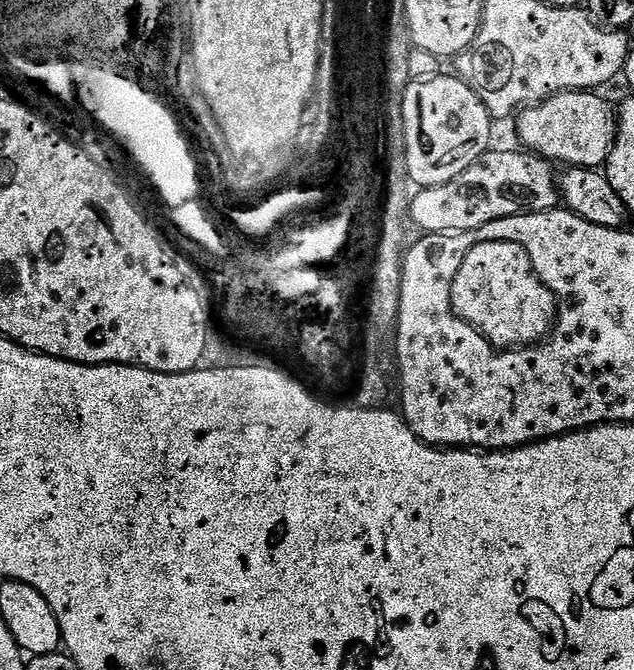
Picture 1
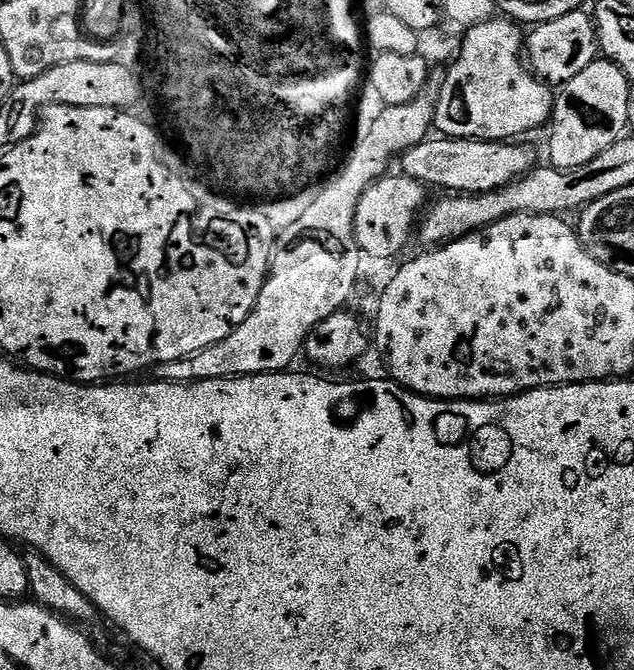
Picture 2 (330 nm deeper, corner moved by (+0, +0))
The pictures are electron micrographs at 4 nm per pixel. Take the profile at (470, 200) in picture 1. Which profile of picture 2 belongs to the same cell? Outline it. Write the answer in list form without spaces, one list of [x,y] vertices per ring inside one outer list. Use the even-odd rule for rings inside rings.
[[[389,174],[383,176],[381,180],[373,182],[366,190],[366,194],[362,194],[362,198],[358,202],[358,210],[356,211],[356,241],[361,253],[367,259],[369,256],[372,260],[392,260],[407,246],[408,239],[411,236],[413,239],[414,229],[418,224],[418,217],[425,207],[424,192],[426,192],[425,185],[420,184],[418,181],[412,180],[403,174],[397,174],[397,176]]]

